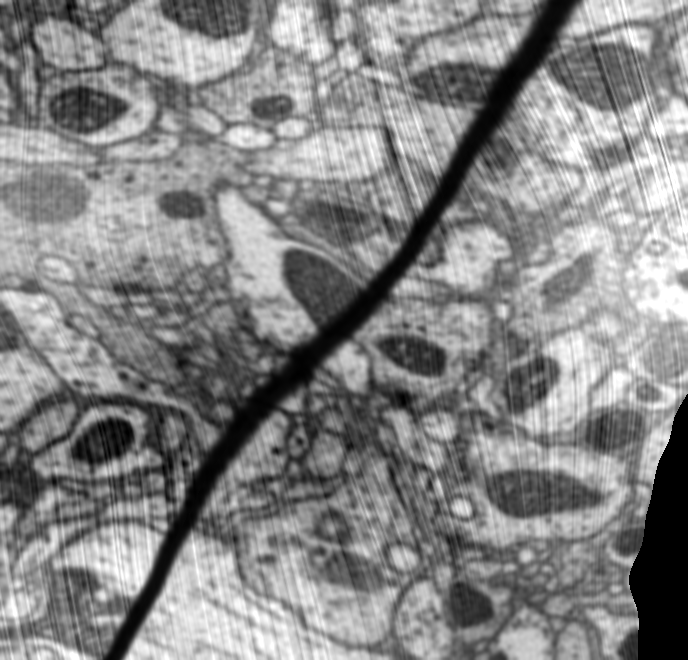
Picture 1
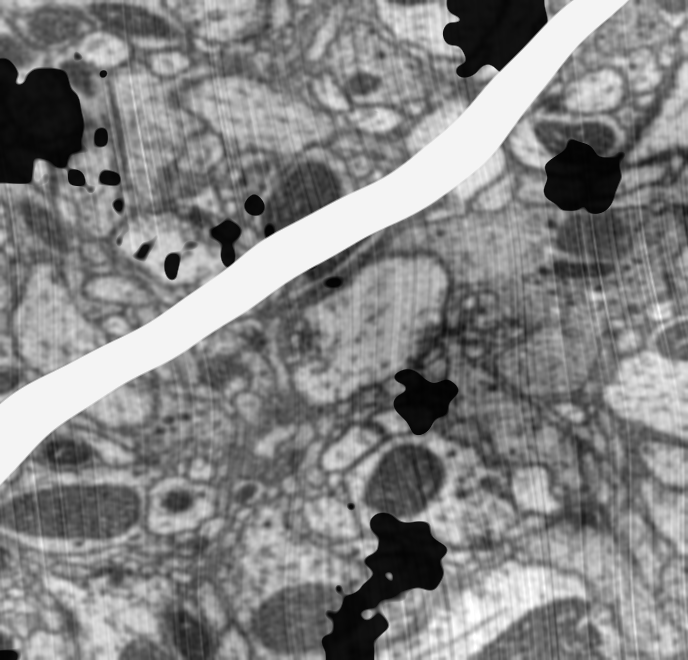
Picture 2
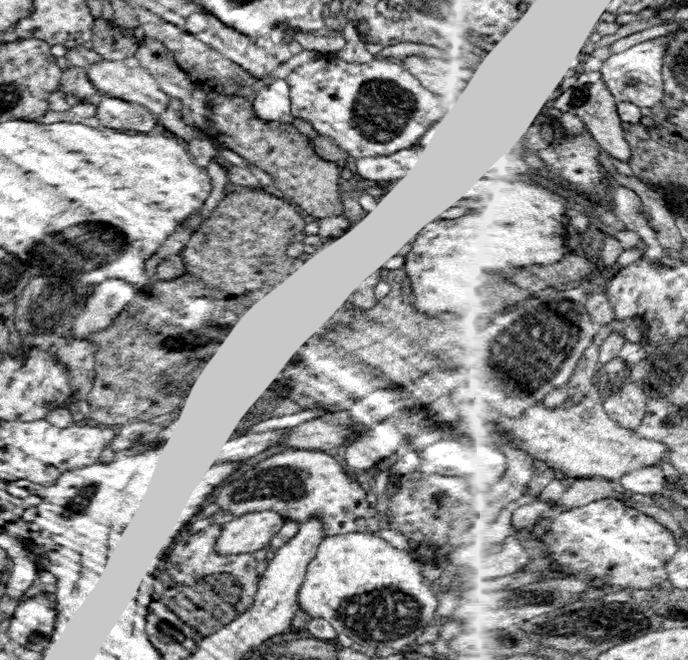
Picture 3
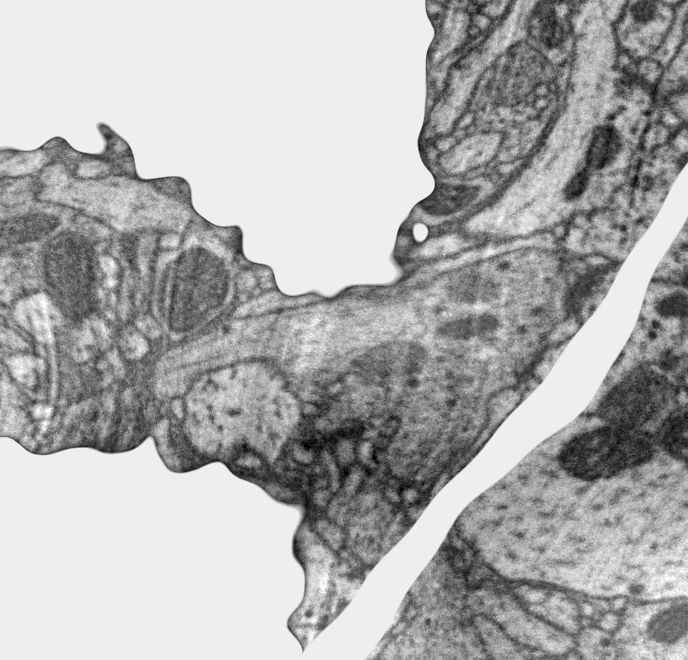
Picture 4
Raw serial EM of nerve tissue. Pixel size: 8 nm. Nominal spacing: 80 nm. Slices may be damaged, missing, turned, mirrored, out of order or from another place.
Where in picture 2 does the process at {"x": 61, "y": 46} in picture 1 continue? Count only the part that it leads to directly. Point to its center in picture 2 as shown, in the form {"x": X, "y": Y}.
{"x": 603, "y": 90}

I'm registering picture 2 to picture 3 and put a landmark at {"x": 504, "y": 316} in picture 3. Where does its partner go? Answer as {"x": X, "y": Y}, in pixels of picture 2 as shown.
{"x": 364, "y": 247}

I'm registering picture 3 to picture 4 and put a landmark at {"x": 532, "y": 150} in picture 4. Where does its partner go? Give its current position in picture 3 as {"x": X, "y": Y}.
{"x": 190, "y": 530}

